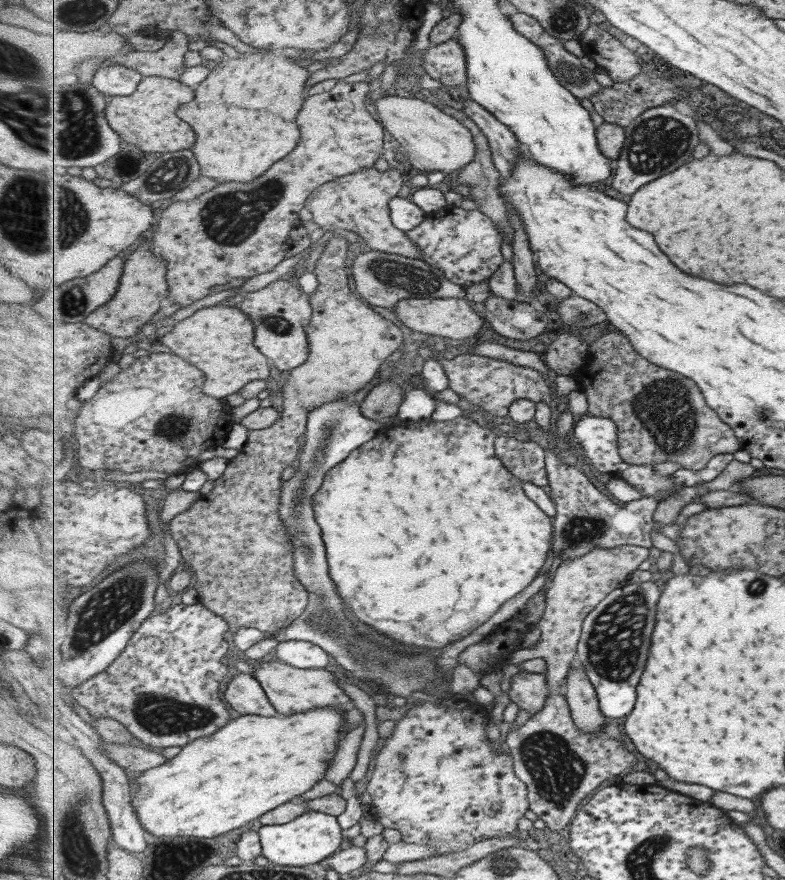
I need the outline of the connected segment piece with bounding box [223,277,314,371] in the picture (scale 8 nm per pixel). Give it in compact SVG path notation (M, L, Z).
M286 277L257 291L246 292L241 289L223 303L239 307L249 315L255 324L255 346L273 360L279 371L292 371L309 360L310 342L307 340L306 327L311 323L314 313L312 302L309 295L286 281Z

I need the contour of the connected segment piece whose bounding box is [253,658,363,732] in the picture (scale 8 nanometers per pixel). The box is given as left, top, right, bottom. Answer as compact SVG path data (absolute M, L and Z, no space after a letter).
M271 658L260 661L253 674L262 683L262 687L266 690L266 695L271 700L271 704L281 714L295 714L295 712L305 712L305 710L313 710L313 708L337 706L337 708L343 708L347 712L347 732L354 729L357 725L362 725L363 715L355 708L351 698L339 688L339 684L335 681L335 676L333 676L333 671L330 668L295 668L286 662Z

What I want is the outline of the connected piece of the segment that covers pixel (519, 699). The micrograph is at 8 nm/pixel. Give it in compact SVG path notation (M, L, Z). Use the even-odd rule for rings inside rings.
M519 671L511 679L509 698L532 715L543 710L550 695L547 673Z

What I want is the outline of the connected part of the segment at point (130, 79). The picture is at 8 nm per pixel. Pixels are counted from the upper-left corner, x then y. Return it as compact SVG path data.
M127 65L101 67L95 73L93 84L107 96L129 96L138 89L144 76Z

